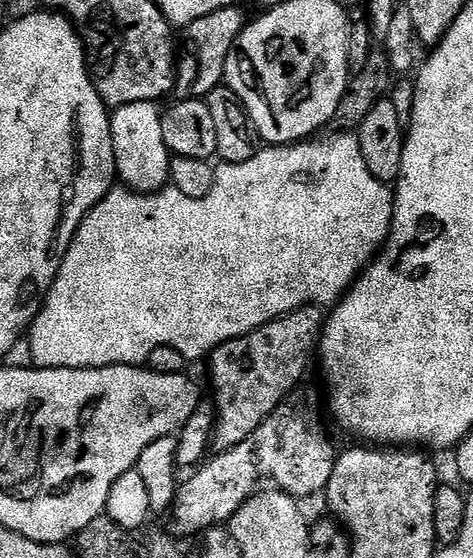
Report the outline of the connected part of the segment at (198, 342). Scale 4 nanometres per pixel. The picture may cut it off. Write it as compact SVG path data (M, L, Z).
M337 131L334 135L321 135L287 146L264 146L258 155L250 158L250 162L221 163L216 168L214 186L206 198L186 198L182 190L171 186L165 186L159 192L133 192L127 186L113 187L78 226L52 289L26 333L33 351L33 365L38 368L105 368L111 364L140 366L148 361L154 350L158 350L158 346L174 346L174 350L182 350L188 361L203 361L211 357L218 346L250 334L271 320L305 308L307 304L335 305L388 241L396 201L393 189L370 174L359 135L351 131Z

